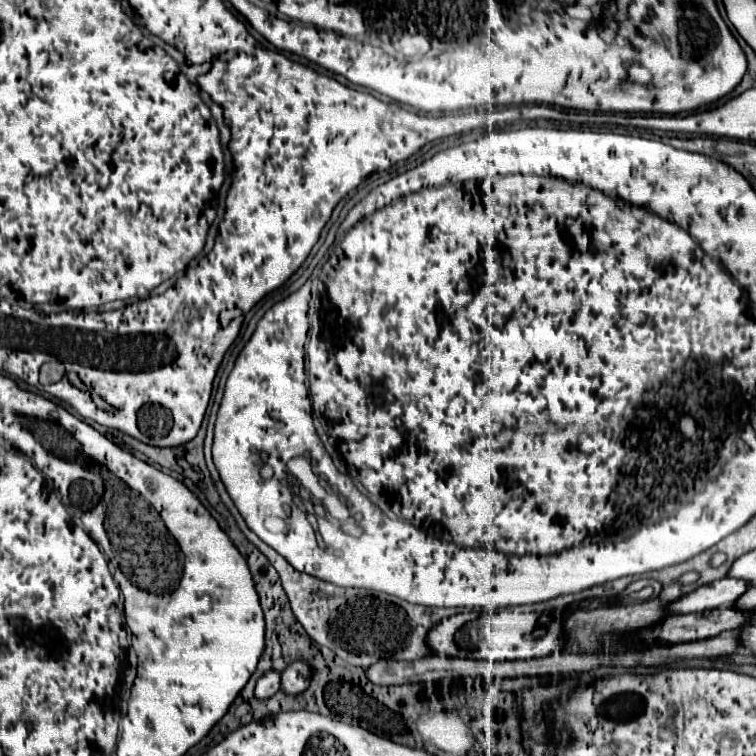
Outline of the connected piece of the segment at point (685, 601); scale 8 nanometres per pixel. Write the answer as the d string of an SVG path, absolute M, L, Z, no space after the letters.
M722 578L716 582L710 582L706 586L700 586L698 590L682 596L678 602L670 604L670 612L674 614L690 614L690 612L702 612L702 610L714 610L722 606L732 606L750 584L746 580L736 578Z

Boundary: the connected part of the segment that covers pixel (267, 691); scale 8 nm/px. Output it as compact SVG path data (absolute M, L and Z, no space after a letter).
M268 670L258 682L256 682L256 698L270 698L274 696L274 692L280 690L280 672L278 670Z

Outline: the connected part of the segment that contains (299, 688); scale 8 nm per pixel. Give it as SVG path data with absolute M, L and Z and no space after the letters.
M298 660L292 662L284 672L282 672L282 690L286 690L288 694L300 694L304 692L304 684L310 678L310 666L306 666L306 662Z

